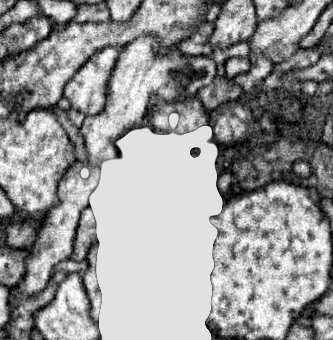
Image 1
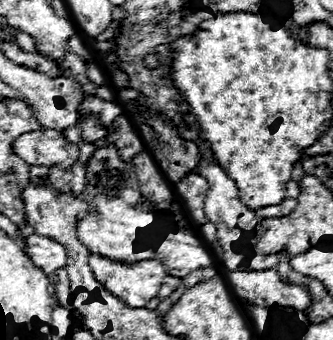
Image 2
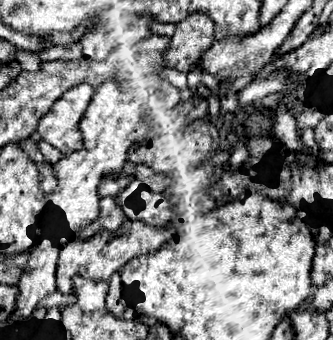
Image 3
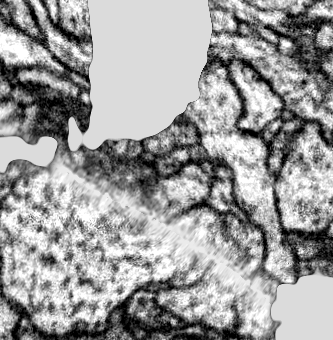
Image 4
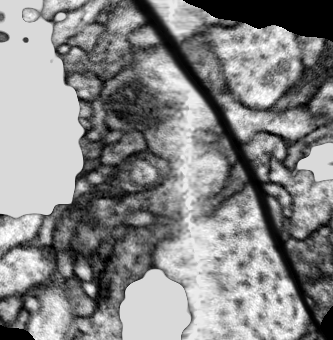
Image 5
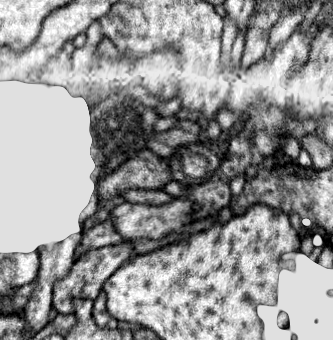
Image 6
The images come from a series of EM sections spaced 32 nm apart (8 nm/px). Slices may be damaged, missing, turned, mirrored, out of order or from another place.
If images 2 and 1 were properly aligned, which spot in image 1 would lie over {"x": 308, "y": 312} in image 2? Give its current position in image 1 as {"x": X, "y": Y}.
{"x": 20, "y": 288}

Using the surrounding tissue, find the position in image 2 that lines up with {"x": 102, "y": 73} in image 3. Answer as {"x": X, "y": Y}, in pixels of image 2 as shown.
{"x": 78, "y": 246}

